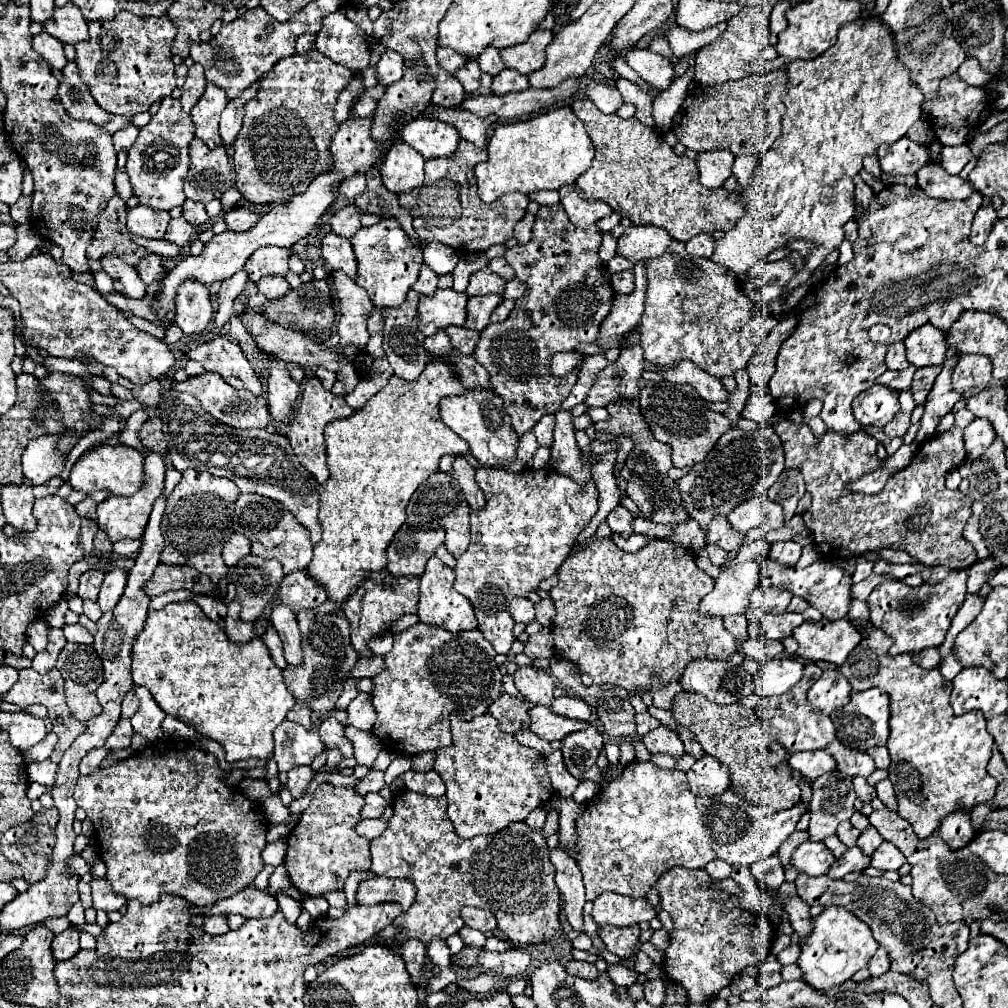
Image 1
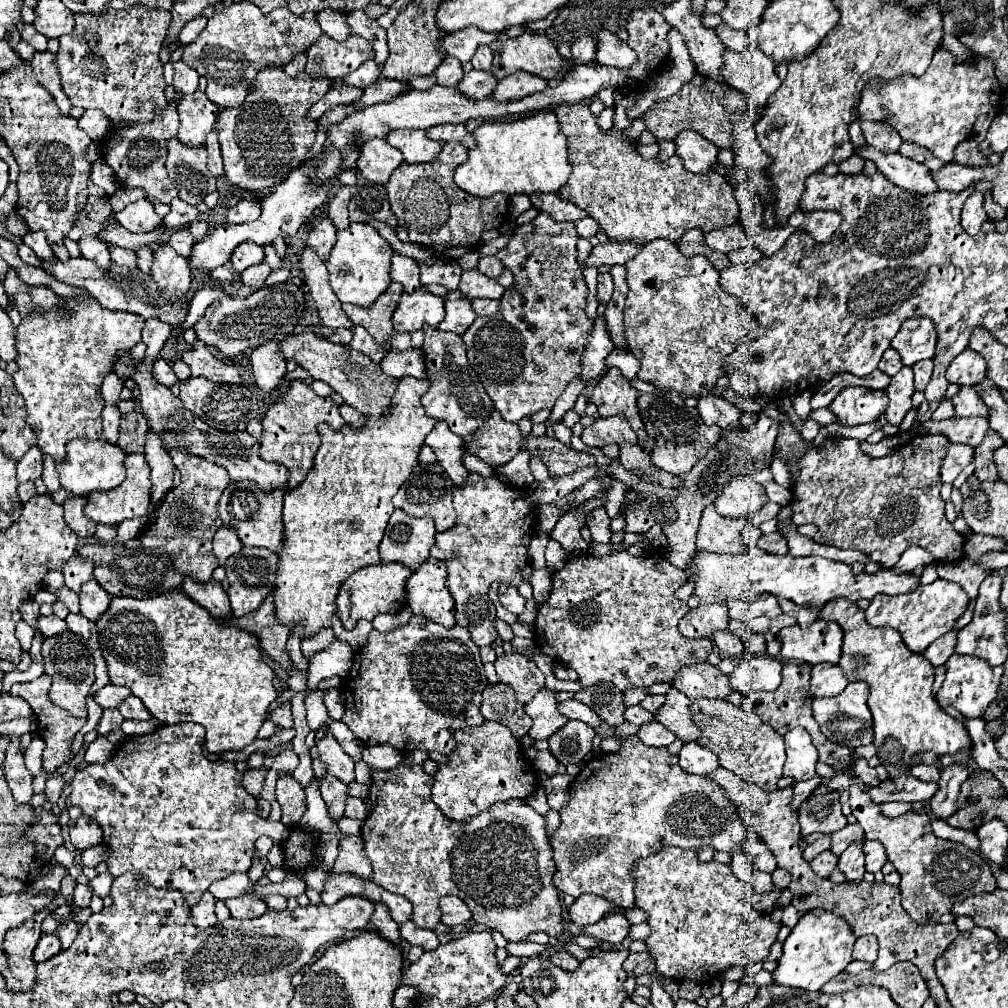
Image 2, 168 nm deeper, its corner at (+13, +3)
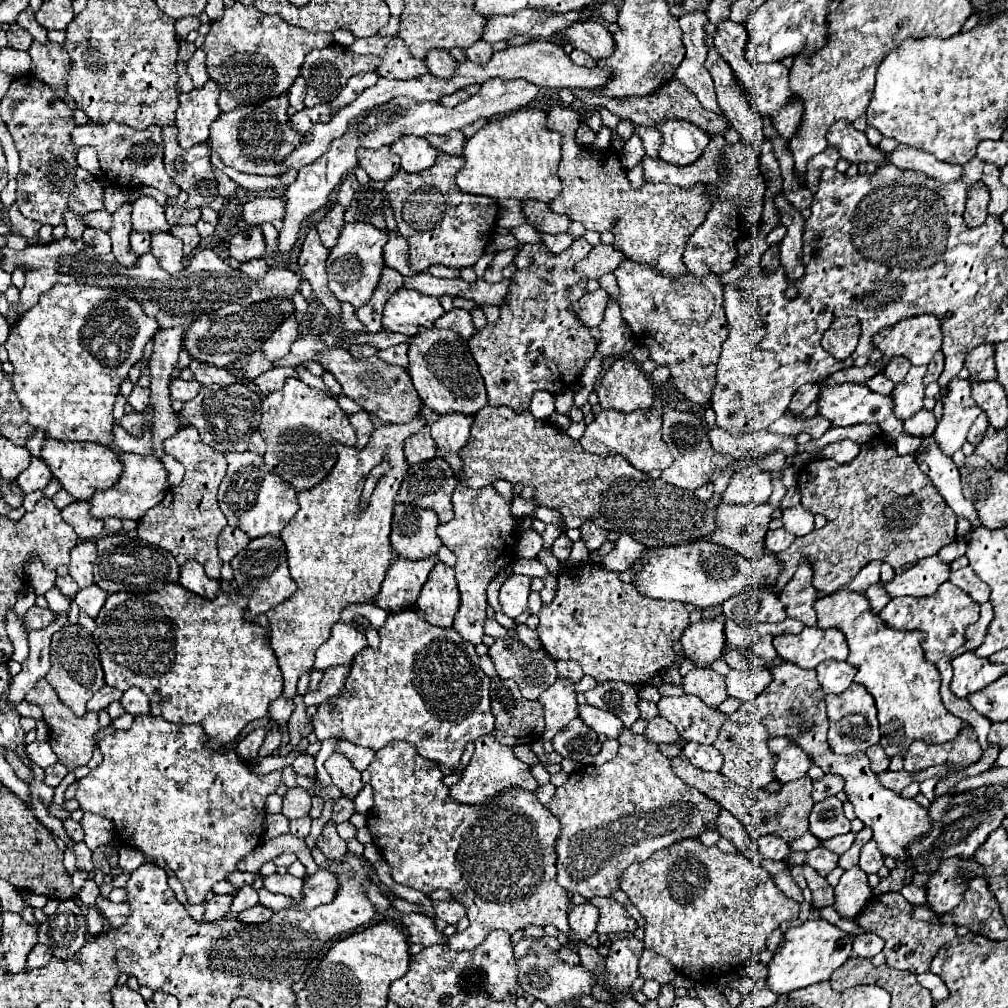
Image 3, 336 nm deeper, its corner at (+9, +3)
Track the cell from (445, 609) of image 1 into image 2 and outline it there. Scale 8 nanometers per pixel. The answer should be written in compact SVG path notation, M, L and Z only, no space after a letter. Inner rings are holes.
M427 559L413 571L407 581L406 604L413 615L423 615L443 627L455 625L455 605L449 589L445 587L447 569L443 561Z

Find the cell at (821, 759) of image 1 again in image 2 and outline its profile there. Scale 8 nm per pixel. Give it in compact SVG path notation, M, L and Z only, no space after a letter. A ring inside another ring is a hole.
M793 729L783 739L787 749L783 777L793 777L795 781L807 781L815 777L817 749L811 743L811 735L805 729Z

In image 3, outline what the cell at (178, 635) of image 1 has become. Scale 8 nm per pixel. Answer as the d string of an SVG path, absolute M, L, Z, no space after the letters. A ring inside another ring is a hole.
M169 583L163 589L153 591L153 593L111 593L109 599L105 601L105 605L101 607L97 619L95 619L97 629L93 631L95 643L99 647L101 665L103 665L103 671L105 671L105 683L111 685L111 687L117 687L121 691L127 691L129 687L141 689L151 699L151 713L153 715L161 715L169 723L181 723L181 725L197 723L197 725L201 725L205 729L205 733L207 733L213 747L227 745L227 743L235 741L247 723L267 715L269 705L277 697L281 697L281 691L283 691L283 677L281 677L279 661L277 661L269 641L267 641L267 629L263 629L257 623L245 621L245 611L247 611L247 597L243 597L237 591L231 591L231 593L219 591L215 599L203 599L203 597L183 589L179 583Z

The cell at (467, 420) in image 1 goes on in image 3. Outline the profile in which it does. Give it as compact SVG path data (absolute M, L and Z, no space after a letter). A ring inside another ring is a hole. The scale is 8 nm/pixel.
M419 329L419 333L409 343L407 373L411 375L411 381L423 403L439 415L453 411L473 415L487 405L483 377L477 371L477 363L469 351L467 339L459 337L451 329Z

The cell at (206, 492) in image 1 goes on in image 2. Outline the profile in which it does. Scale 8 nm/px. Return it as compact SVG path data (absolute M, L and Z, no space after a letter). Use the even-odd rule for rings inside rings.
M171 451L173 459L177 461L177 469L181 473L181 483L173 487L165 501L159 505L155 511L155 521L149 525L139 541L143 547L161 547L165 549L171 559L175 569L183 577L191 577L193 581L207 583L211 579L213 569L217 567L217 557L211 551L211 541L217 529L221 527L221 517L219 517L219 499L223 489L229 485L227 471L211 461L205 461L201 457L187 457L181 451Z

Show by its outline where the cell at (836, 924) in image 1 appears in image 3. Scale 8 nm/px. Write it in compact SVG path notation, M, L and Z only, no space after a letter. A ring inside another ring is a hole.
M811 919L799 927L787 929L783 945L779 945L771 963L767 963L767 989L771 989L775 995L783 995L813 983L829 981L831 973L849 959L851 943L853 937L849 933L841 931L825 919Z

